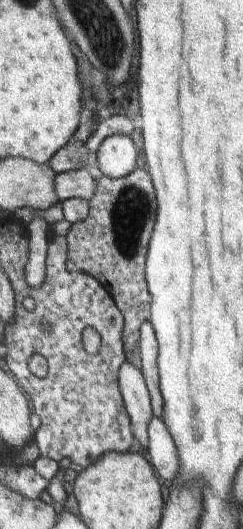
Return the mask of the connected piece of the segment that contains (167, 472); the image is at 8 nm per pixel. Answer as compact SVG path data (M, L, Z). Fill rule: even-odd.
M158 418L150 420L148 426L148 446L146 452L150 456L150 466L154 468L154 474L158 480L164 480L164 484L170 484L178 476L178 452L174 446L172 436L168 434L168 428L160 424Z

